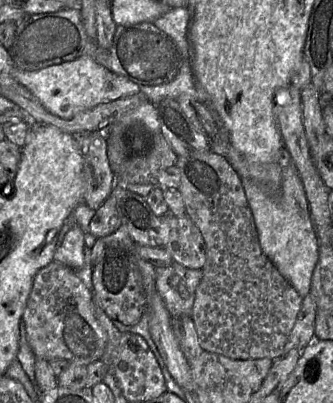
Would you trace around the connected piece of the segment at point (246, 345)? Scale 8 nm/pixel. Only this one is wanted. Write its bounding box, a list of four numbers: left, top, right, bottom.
[175,151,303,359]

